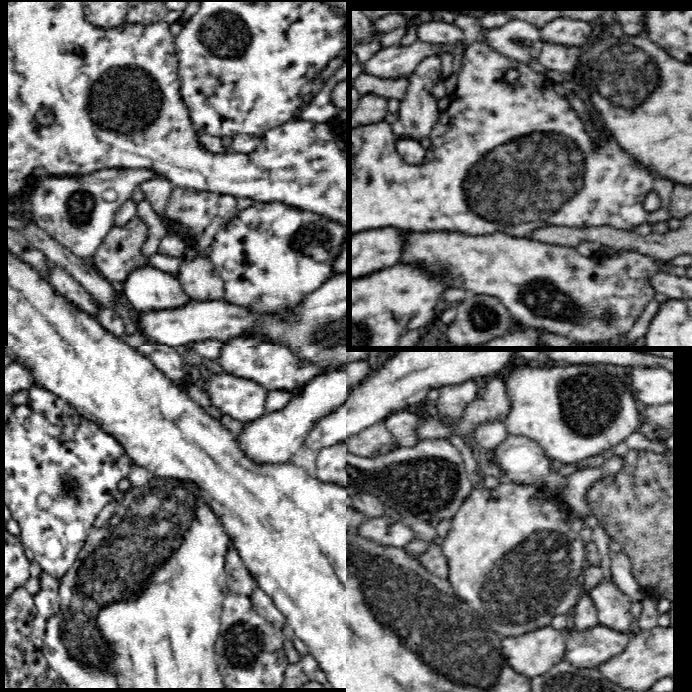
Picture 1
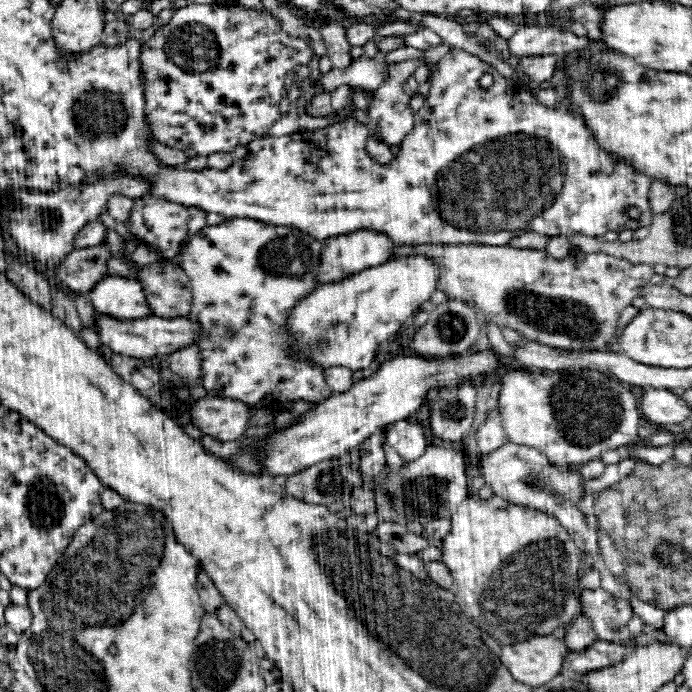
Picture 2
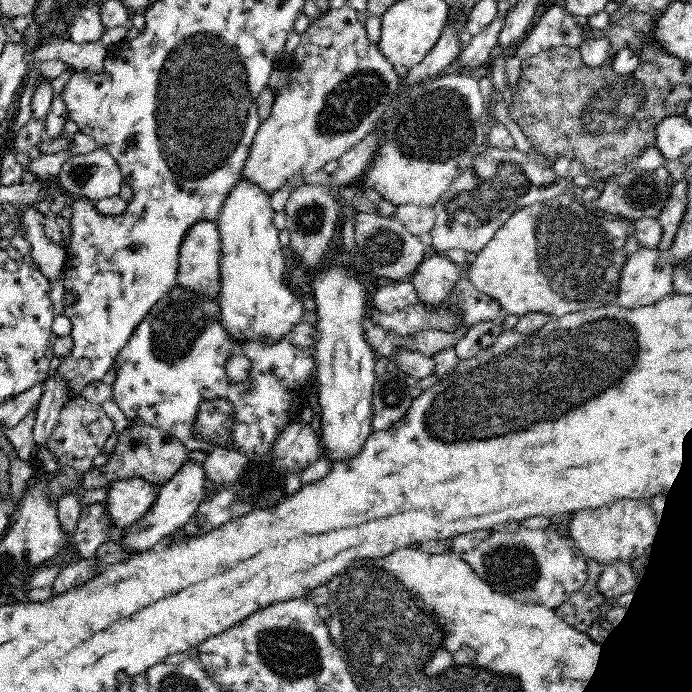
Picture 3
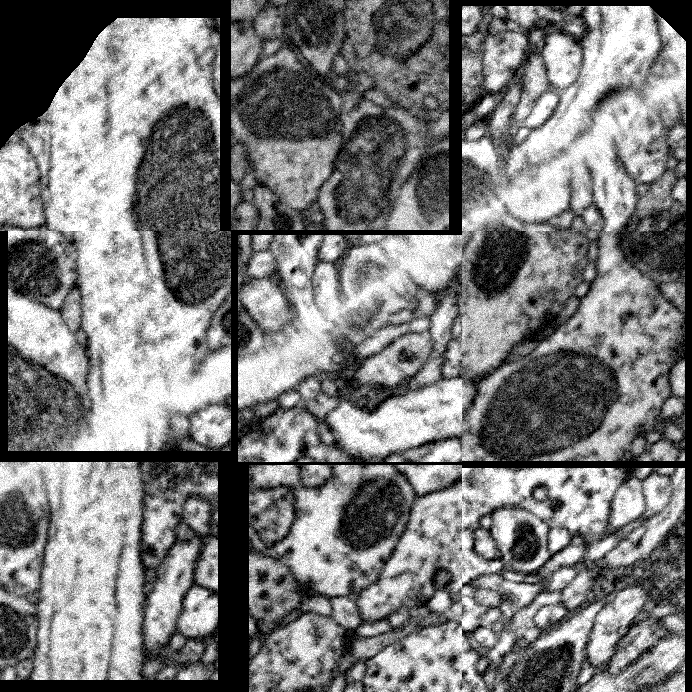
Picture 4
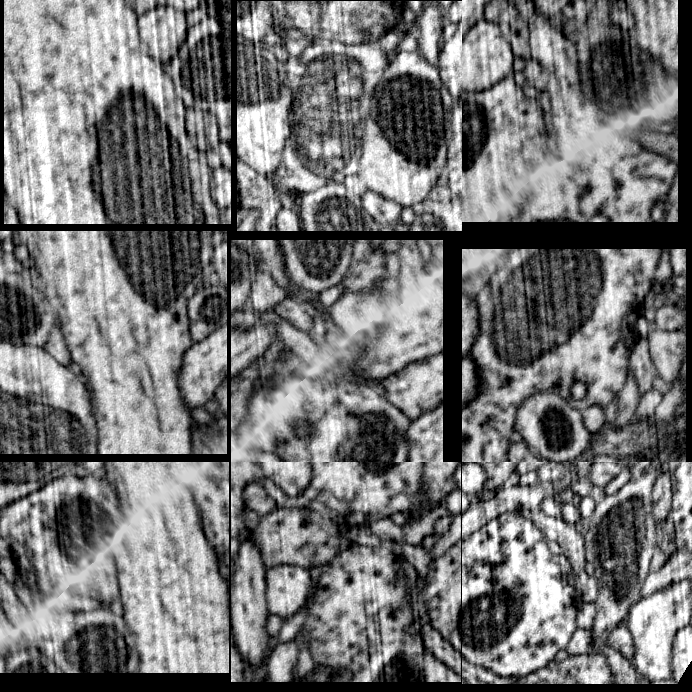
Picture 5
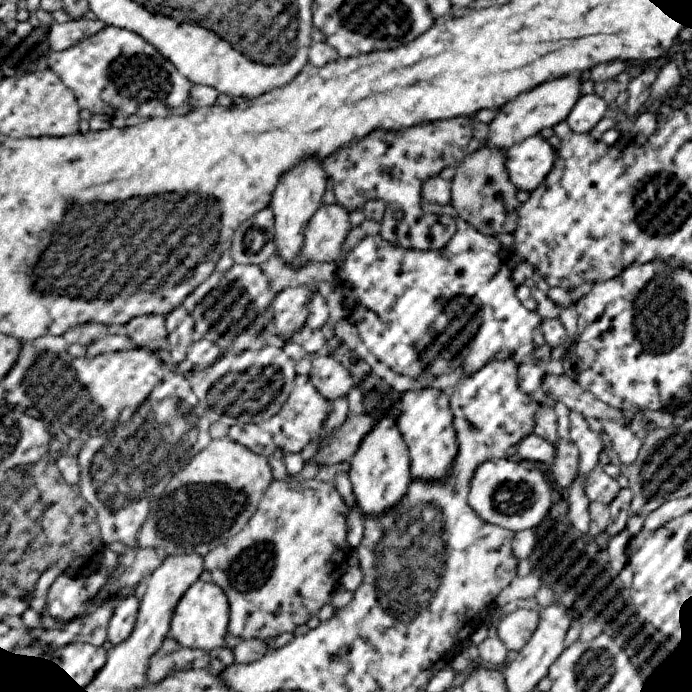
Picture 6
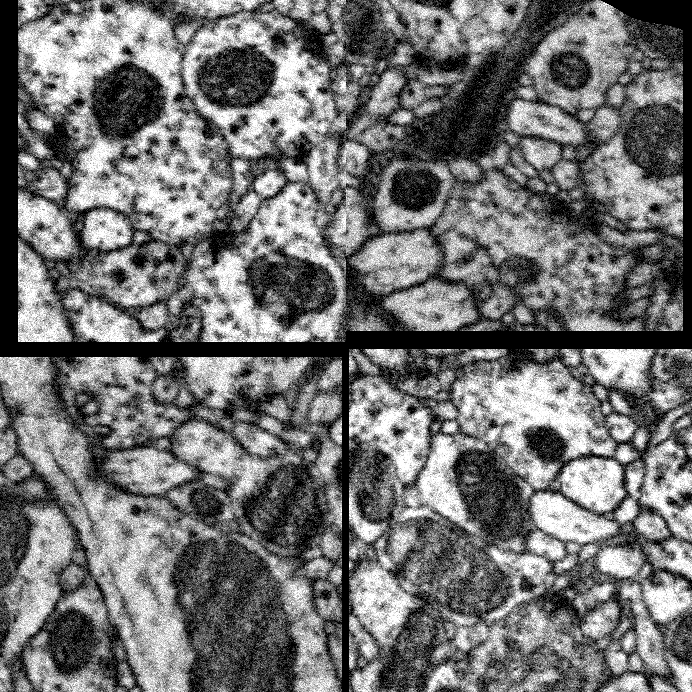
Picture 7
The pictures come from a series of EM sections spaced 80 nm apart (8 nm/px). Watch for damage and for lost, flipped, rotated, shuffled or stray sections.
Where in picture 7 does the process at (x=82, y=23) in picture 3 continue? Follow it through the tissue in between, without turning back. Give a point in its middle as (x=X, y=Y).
(x=543, y=155)

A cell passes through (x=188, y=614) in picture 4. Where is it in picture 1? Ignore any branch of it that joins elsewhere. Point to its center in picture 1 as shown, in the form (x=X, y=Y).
(x=147, y=289)

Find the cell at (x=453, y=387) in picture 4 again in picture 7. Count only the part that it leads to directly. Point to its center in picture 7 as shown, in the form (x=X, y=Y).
(x=431, y=312)

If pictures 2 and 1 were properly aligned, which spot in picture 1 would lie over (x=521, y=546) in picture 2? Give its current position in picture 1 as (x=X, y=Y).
(x=521, y=535)

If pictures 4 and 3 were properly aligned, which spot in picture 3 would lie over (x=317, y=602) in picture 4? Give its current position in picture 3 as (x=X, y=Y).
(x=115, y=413)

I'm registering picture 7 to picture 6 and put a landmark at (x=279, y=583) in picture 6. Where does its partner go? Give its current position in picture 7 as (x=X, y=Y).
(x=554, y=413)

